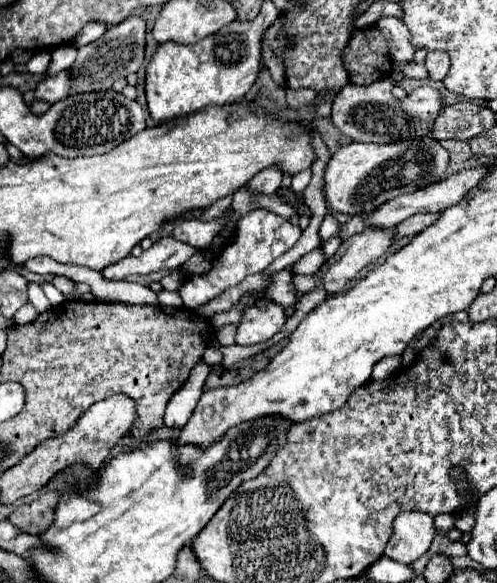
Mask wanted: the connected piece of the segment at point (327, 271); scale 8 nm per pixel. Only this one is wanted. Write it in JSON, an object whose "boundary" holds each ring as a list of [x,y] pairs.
{"boundary":[[[394,227],[390,229],[366,229],[358,235],[354,235],[352,239],[344,241],[338,251],[334,253],[334,257],[328,259],[328,263],[324,267],[320,267],[316,273],[312,275],[297,275],[296,279],[294,278],[294,284],[301,292],[309,292],[315,287],[322,287],[326,289],[328,295],[334,295],[334,293],[340,293],[352,279],[354,275],[368,267],[370,263],[374,263],[378,257],[382,257],[386,253],[386,249],[392,245],[392,235],[394,235]]]}

